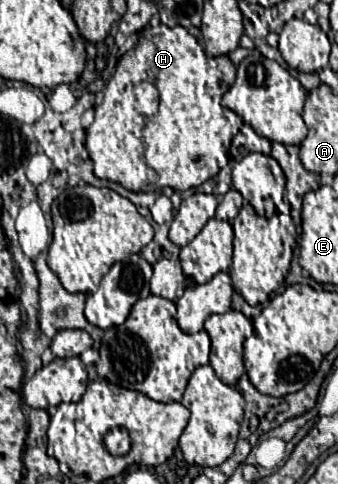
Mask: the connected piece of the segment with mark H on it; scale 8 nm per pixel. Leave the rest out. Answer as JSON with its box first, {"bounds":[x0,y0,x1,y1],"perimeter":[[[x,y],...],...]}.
{"bounds":[85,25,244,191],"perimeter":[[[181,25],[145,27],[137,45],[119,59],[117,71],[103,91],[103,101],[95,107],[95,121],[86,131],[85,147],[99,179],[115,181],[129,191],[163,187],[187,191],[203,185],[229,163],[231,141],[244,124],[241,117],[221,104],[223,93],[235,81],[235,65],[227,55],[207,57],[189,32]]]}

